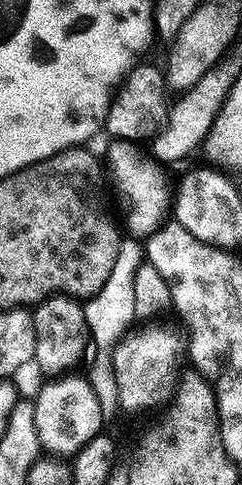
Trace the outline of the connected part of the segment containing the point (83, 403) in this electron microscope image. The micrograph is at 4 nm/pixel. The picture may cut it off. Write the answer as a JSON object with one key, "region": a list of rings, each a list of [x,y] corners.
{"region":[[[66,374],[54,378],[33,397],[34,417],[36,418],[36,434],[40,438],[42,448],[58,458],[73,458],[92,438],[103,431],[104,417],[100,410],[100,402],[96,398],[96,390],[92,390],[89,379],[85,375],[72,376]]]}

